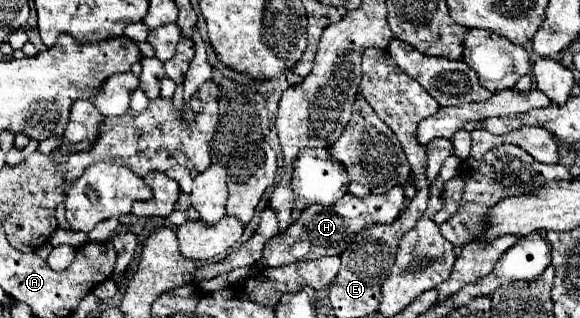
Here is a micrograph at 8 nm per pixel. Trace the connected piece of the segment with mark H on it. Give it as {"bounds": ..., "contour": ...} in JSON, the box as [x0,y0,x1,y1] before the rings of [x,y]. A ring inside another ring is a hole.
{"bounds":[263,185,403,267],"contour":[[[403,185],[393,187],[385,195],[373,195],[373,197],[363,197],[357,199],[353,195],[345,195],[339,201],[335,201],[331,207],[321,207],[321,205],[311,205],[301,213],[301,217],[287,227],[283,235],[277,235],[265,243],[263,249],[263,261],[269,267],[281,267],[293,261],[301,259],[319,259],[325,255],[341,255],[351,241],[355,239],[357,233],[367,229],[373,223],[393,223],[399,213],[403,211]]]}

